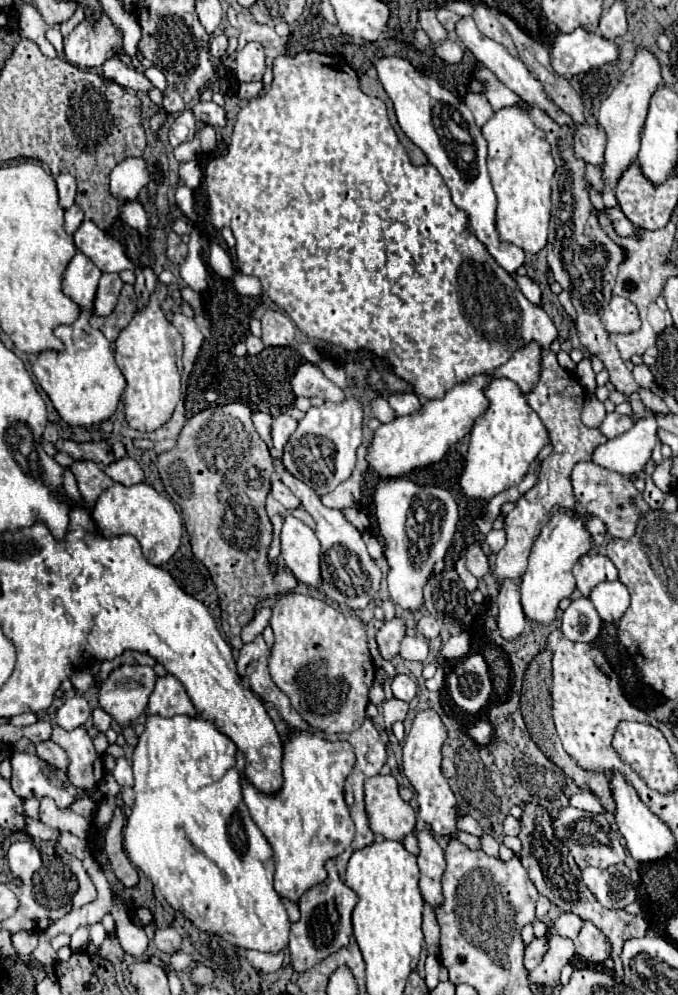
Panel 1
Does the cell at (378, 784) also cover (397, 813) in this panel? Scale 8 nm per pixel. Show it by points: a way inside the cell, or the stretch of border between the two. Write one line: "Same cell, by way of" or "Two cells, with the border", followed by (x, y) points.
Same cell, by way of (394, 795)

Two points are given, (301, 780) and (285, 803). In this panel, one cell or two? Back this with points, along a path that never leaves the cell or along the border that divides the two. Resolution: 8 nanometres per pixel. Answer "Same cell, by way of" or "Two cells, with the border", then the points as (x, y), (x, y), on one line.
Same cell, by way of (298, 793)

